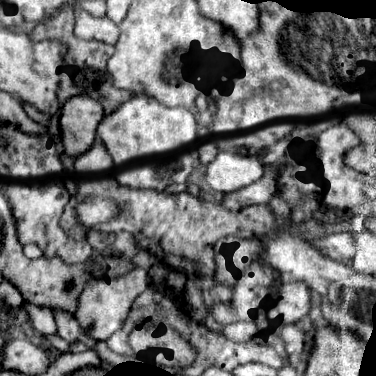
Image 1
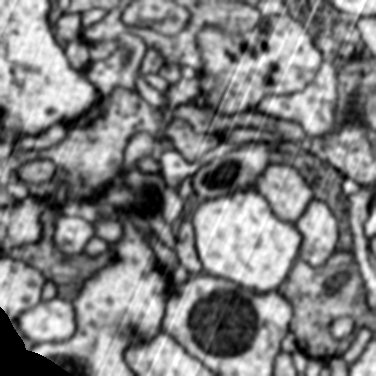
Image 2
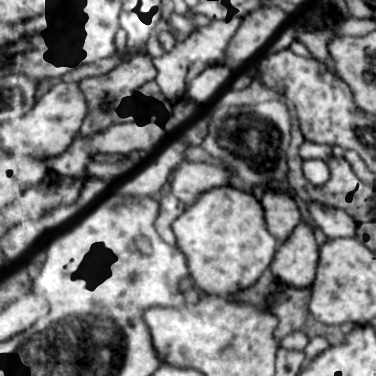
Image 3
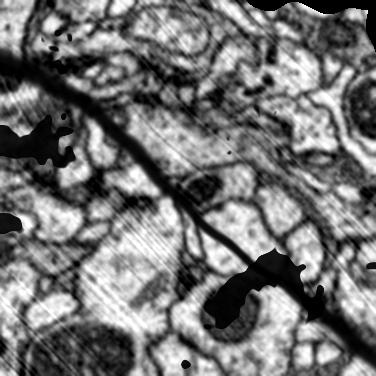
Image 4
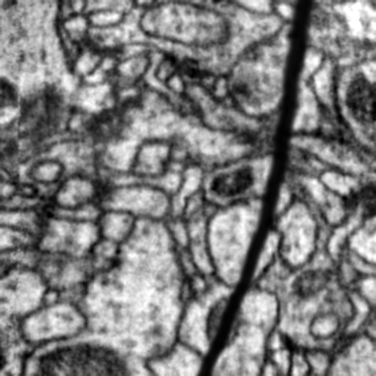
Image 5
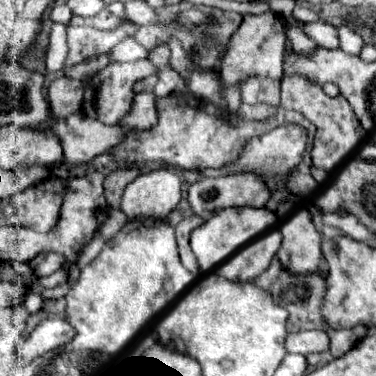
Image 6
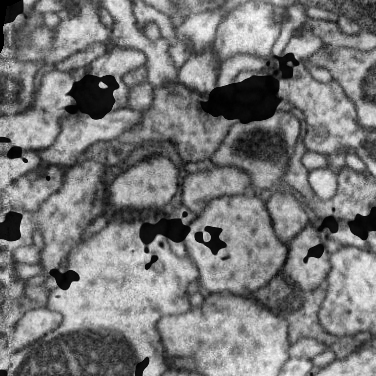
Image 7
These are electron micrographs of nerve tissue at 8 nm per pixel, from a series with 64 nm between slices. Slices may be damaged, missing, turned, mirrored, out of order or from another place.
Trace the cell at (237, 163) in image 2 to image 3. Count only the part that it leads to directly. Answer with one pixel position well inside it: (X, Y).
(193, 179)

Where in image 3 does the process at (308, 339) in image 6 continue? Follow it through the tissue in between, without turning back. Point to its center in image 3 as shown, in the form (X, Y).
(296, 342)

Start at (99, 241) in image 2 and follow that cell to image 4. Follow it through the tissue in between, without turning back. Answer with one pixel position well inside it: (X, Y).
(92, 232)

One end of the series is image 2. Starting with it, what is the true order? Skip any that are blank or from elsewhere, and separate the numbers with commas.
2, 5, 4, 1, 6, 7, 3

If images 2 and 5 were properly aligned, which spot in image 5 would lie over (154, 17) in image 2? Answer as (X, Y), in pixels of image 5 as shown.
(172, 22)

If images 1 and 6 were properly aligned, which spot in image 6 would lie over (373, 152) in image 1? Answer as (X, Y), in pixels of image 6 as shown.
(17, 254)

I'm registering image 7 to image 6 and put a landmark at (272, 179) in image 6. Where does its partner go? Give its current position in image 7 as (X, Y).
(262, 165)

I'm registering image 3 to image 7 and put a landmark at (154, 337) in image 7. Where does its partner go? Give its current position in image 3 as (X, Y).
(144, 324)

